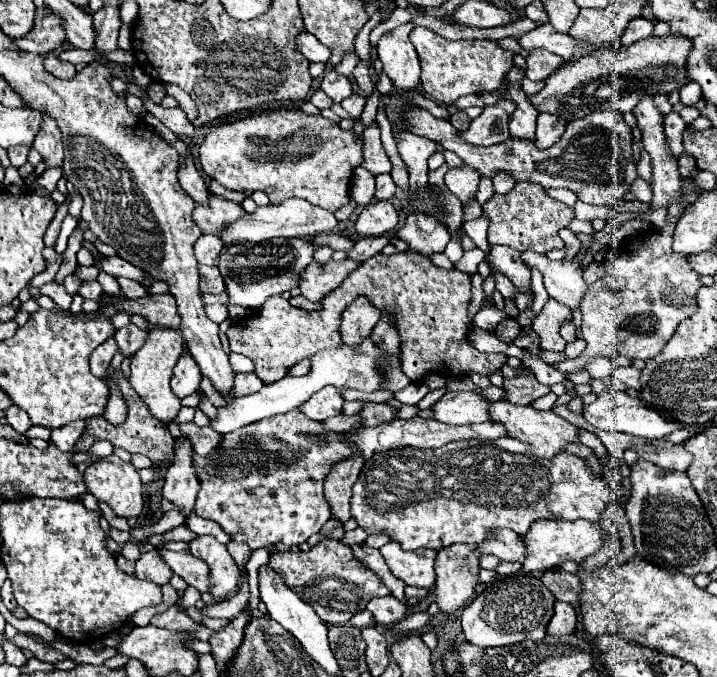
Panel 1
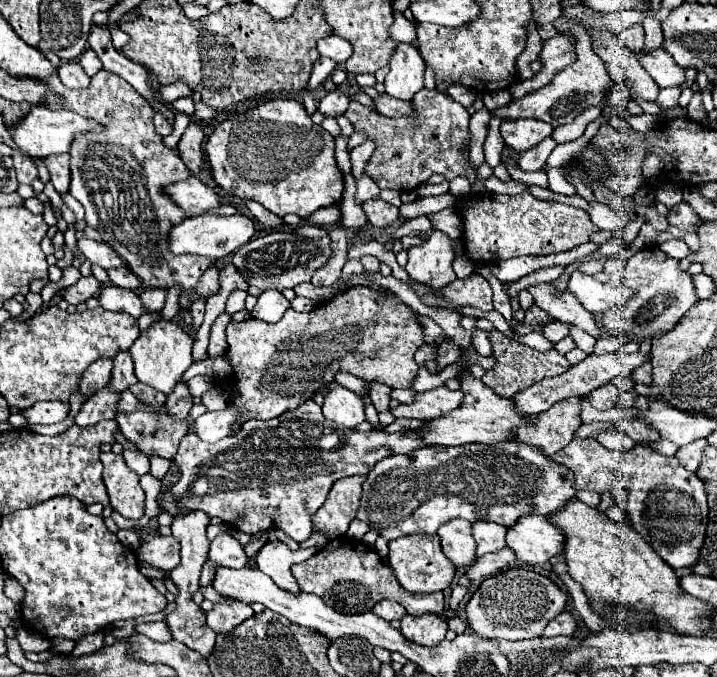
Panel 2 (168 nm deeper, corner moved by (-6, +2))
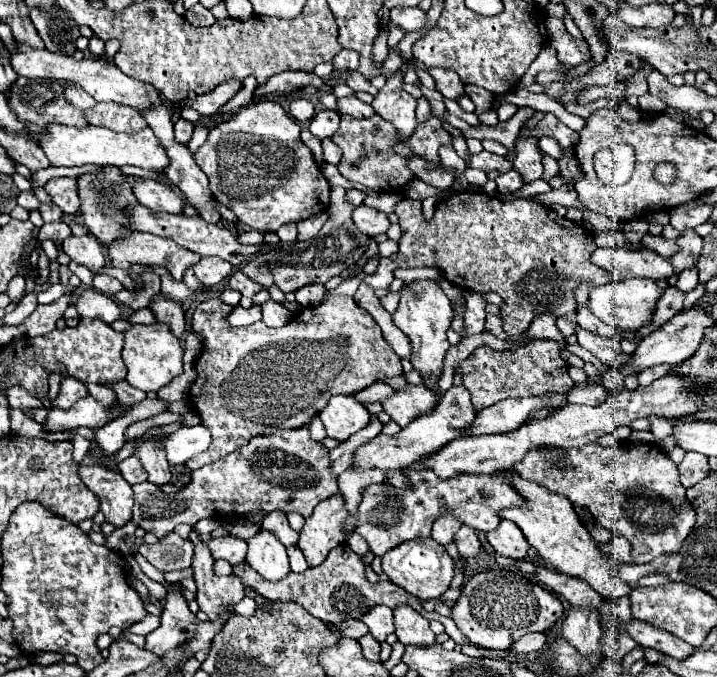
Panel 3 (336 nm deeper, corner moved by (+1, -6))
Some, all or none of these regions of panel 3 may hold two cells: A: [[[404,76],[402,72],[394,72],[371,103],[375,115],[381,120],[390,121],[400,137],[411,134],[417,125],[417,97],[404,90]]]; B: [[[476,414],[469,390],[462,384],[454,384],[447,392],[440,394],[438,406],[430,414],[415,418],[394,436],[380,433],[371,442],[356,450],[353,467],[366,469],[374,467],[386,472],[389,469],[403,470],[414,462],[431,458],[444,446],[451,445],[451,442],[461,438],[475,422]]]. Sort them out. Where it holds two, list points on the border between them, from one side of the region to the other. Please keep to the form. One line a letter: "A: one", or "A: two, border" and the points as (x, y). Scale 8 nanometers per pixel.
A: one
B: one

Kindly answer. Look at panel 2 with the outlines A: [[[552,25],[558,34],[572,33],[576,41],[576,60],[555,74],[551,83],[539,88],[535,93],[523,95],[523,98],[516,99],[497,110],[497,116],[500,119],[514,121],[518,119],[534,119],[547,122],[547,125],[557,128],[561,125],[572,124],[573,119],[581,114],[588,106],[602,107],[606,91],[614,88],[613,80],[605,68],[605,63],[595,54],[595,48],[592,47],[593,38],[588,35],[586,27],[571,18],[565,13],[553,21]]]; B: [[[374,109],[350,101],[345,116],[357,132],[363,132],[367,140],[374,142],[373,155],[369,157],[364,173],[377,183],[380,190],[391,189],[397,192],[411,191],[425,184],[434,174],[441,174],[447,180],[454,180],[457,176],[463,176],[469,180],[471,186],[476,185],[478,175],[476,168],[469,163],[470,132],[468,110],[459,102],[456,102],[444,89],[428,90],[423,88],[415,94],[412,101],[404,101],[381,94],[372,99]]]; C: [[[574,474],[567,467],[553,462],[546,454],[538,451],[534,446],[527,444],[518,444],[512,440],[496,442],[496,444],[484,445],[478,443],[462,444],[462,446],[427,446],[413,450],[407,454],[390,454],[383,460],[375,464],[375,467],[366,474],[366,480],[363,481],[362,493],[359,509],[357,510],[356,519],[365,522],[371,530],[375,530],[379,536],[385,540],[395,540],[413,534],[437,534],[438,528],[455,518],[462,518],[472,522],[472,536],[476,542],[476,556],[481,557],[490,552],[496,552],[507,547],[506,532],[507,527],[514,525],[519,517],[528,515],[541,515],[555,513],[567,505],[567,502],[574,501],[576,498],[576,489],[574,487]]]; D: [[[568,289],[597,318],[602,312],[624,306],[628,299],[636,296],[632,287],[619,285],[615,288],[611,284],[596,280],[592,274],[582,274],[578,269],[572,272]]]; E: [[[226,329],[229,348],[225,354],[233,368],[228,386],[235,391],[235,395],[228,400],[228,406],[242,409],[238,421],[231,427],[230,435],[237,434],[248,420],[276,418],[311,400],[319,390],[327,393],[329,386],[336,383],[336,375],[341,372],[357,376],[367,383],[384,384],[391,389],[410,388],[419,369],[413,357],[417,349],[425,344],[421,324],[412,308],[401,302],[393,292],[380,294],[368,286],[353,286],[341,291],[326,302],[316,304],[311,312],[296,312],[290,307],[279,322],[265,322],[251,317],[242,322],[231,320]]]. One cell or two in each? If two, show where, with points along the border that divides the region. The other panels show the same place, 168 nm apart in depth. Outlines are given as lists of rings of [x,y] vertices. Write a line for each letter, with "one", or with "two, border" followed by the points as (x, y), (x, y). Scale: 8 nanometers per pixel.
A: one
B: two, border (412, 101), (413, 113), (409, 116), (389, 117), (374, 110)
C: two, border (472, 523), (479, 519), (486, 519), (506, 527)
D: one
E: one

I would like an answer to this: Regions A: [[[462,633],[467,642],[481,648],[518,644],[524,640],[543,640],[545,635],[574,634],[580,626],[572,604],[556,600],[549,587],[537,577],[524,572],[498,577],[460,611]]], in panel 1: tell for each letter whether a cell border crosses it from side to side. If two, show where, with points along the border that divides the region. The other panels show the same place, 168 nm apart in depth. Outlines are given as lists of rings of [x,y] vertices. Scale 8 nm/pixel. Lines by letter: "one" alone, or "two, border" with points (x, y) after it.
A: two, border (556, 600), (553, 604), (552, 615), (546, 626), (547, 634)

